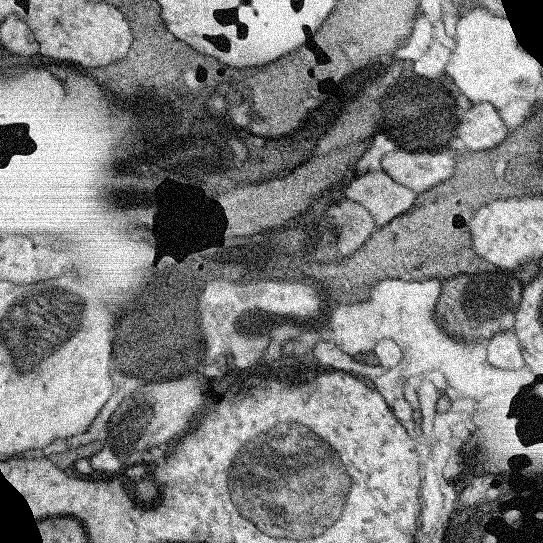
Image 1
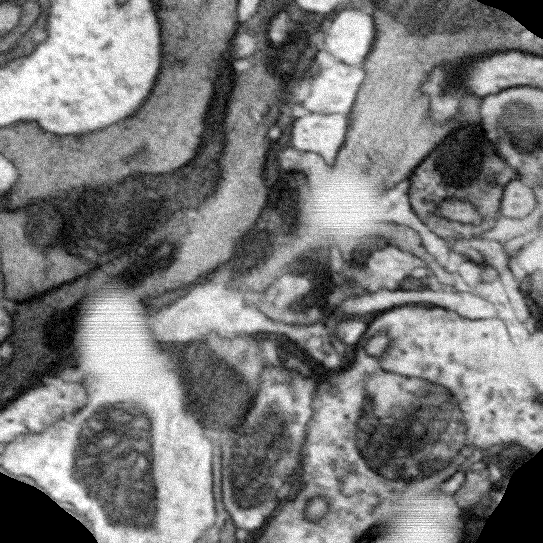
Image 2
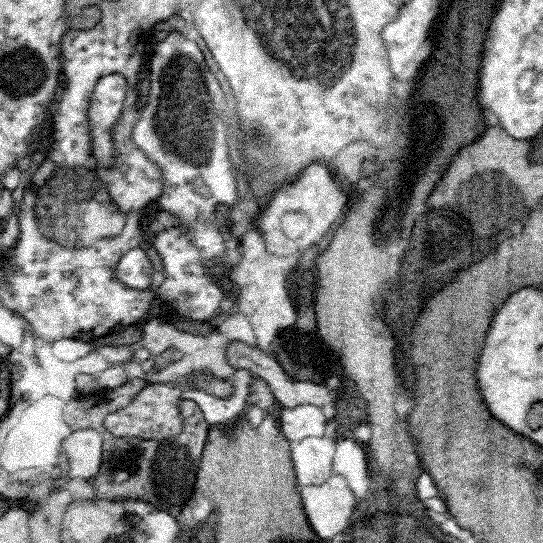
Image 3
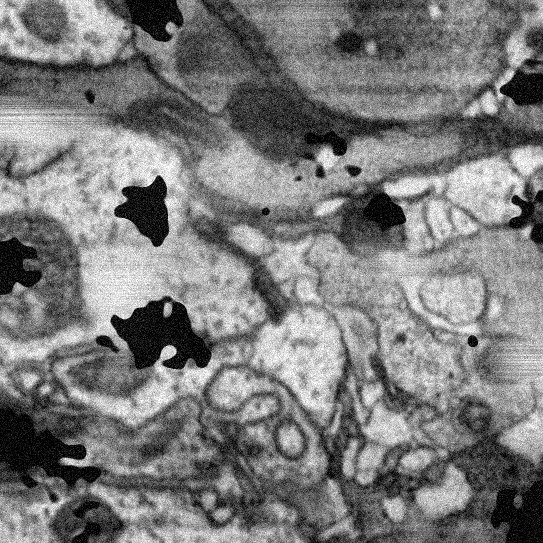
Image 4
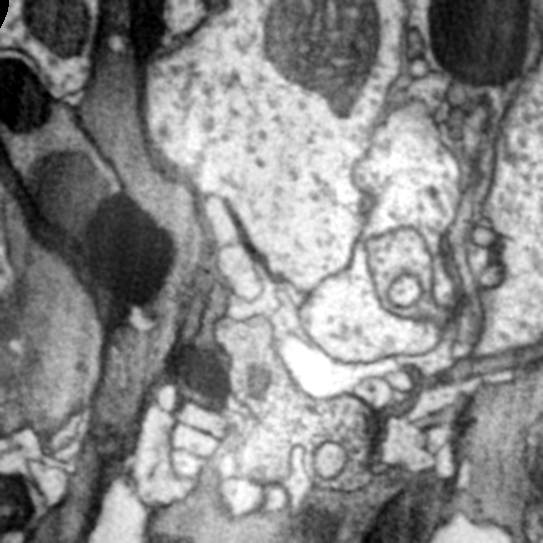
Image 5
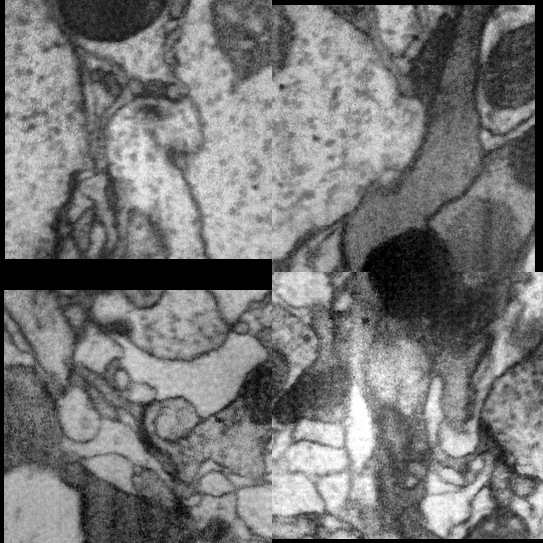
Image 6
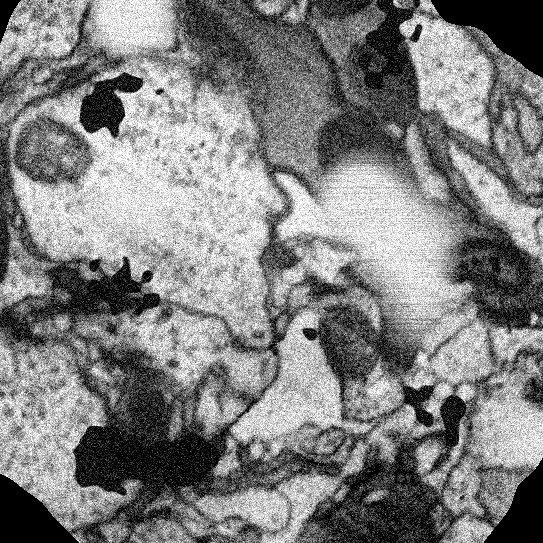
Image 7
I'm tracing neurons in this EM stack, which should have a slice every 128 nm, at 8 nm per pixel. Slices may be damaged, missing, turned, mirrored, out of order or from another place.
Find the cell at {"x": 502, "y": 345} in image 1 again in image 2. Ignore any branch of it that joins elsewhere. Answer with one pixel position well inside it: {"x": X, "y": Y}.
{"x": 518, "y": 199}

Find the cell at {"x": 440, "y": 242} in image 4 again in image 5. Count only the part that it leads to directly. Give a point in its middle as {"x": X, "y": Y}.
{"x": 201, "y": 444}

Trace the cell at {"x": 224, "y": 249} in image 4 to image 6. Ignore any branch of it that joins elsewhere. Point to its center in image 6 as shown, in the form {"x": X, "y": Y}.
{"x": 289, "y": 115}

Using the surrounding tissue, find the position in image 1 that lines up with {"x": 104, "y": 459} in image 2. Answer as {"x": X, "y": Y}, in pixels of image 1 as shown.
{"x": 26, "y": 323}

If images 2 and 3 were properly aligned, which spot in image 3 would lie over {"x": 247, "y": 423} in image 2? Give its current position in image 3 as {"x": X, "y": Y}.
{"x": 215, "y": 129}

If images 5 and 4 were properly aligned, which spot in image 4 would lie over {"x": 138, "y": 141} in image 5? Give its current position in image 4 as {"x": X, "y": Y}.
{"x": 162, "y": 120}

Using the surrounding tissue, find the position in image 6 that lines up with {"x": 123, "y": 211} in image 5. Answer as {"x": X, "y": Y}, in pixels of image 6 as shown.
{"x": 419, "y": 243}

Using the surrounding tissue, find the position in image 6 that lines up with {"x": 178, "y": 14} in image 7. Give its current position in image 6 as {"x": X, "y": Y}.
{"x": 419, "y": 50}

